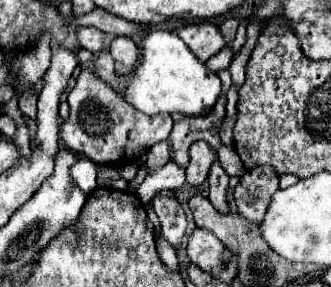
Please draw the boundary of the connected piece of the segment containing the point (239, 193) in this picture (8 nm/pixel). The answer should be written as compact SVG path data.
M258 165L240 177L234 189L238 213L250 221L260 223L270 205L270 197L278 191L280 175L270 165Z

